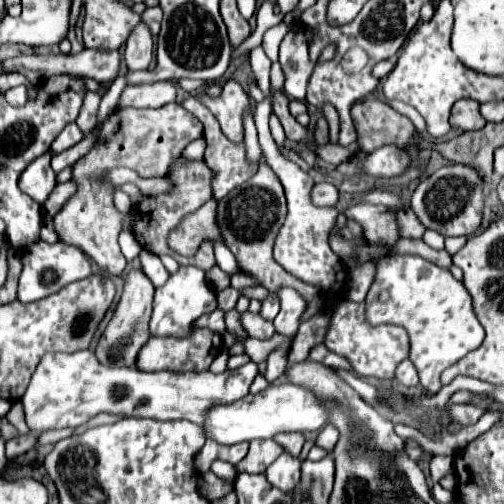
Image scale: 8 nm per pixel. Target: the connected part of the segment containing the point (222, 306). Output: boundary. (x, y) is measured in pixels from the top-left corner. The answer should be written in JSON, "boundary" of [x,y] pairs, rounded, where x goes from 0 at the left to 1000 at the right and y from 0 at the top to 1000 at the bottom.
{"boundary":[[[446,571],[446,575],[431,579],[431,599],[435,599],[435,615],[450,619],[450,615],[466,611],[466,603],[470,603],[470,591],[474,591],[474,575],[466,575],[466,571]]]}

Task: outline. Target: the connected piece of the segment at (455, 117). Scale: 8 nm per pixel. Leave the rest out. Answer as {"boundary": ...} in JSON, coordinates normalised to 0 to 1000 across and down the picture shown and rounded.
{"boundary":[[[907,198],[895,218],[895,250],[907,258],[954,258],[966,238],[950,222],[950,206],[938,198]]]}

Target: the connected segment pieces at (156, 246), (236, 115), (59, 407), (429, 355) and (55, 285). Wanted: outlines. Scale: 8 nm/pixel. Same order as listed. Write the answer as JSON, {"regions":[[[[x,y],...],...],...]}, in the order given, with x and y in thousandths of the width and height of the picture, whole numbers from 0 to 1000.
{"regions":[[[[355,313],[343,325],[343,337],[335,341],[335,353],[343,357],[347,373],[335,385],[319,385],[319,389],[304,389],[280,401],[280,409],[272,409],[272,417],[260,417],[268,448],[268,472],[276,476],[276,484],[284,492],[292,492],[304,504],[335,504],[343,508],[355,524],[383,524],[391,532],[415,536],[427,524],[427,508],[423,508],[423,488],[419,484],[399,484],[387,508],[359,508],[351,500],[343,500],[331,484],[335,460],[347,452],[347,444],[355,444],[375,421],[387,421],[395,409],[403,409],[415,393],[423,393],[423,377],[419,377],[419,357],[423,357],[423,341],[407,329],[407,321],[367,321],[363,313]]],[[[450,159],[442,167],[442,187],[431,194],[415,194],[407,187],[391,194],[419,218],[431,234],[442,264],[460,282],[482,278],[482,218],[494,210],[494,190],[470,159]]],[[[181,694],[145,698],[145,702],[89,702],[81,710],[73,734],[62,746],[62,758],[46,782],[46,813],[58,853],[89,857],[89,853],[117,853],[117,849],[153,849],[169,841],[177,829],[192,825],[196,817],[216,821],[244,821],[248,829],[304,829],[304,833],[375,833],[383,841],[403,845],[407,825],[427,806],[446,806],[466,794],[478,794],[494,782],[494,766],[510,746],[510,722],[494,718],[470,734],[450,734],[446,742],[343,742],[331,734],[319,738],[284,738],[272,730],[220,730],[192,718]]],[[[784,504],[784,508],[764,508],[748,516],[748,544],[744,544],[744,556],[736,563],[724,603],[728,603],[728,631],[736,643],[788,643],[808,655],[812,683],[815,683],[812,714],[823,722],[831,738],[835,766],[855,782],[867,782],[875,774],[879,734],[907,722],[935,694],[950,690],[962,667],[958,647],[950,643],[938,619],[935,587],[927,571],[919,567],[919,560],[903,556],[887,532],[871,532],[827,504]]],[[[73,480],[65,488],[54,488],[42,504],[42,520],[46,520],[46,540],[38,552],[38,599],[81,595],[97,583],[109,583],[113,575],[121,575],[125,567],[149,556],[173,552],[185,540],[177,512],[157,492],[133,488],[125,480],[109,480],[109,484]]]]}

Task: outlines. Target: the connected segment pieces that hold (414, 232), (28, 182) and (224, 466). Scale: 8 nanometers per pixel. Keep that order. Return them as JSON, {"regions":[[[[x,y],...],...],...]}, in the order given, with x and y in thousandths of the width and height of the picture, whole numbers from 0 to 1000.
{"regions":[[[[792,417],[788,421],[788,448],[792,448],[796,472],[831,476],[843,460],[843,452],[835,452],[835,444],[827,440],[827,429],[815,417]]],[[[101,302],[73,310],[42,345],[38,373],[69,393],[69,401],[85,405],[101,377],[109,373],[109,341],[101,337]]],[[[438,917],[438,921],[423,921],[419,925],[419,937],[427,937],[438,952],[446,952],[450,960],[462,960],[466,948],[470,948],[470,937],[466,937],[466,925],[450,921],[450,917]]]]}

